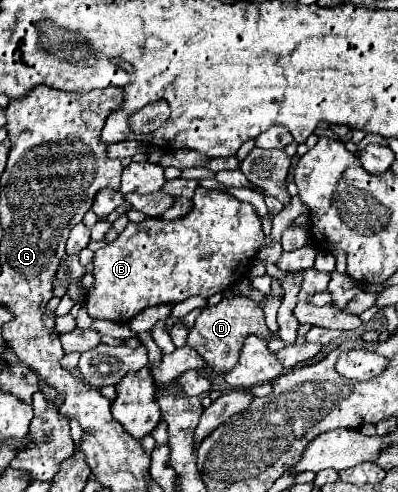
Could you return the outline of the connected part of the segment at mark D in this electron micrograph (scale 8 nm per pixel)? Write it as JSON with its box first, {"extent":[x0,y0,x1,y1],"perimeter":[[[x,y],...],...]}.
{"extent":[188,297,272,375],"perimeter":[[[230,297],[230,299],[222,299],[214,307],[202,309],[202,313],[196,319],[196,325],[188,333],[188,345],[202,355],[210,373],[222,375],[238,363],[242,343],[248,335],[258,335],[262,339],[272,337],[270,329],[264,323],[264,313],[254,301],[250,301],[246,297]]]}

